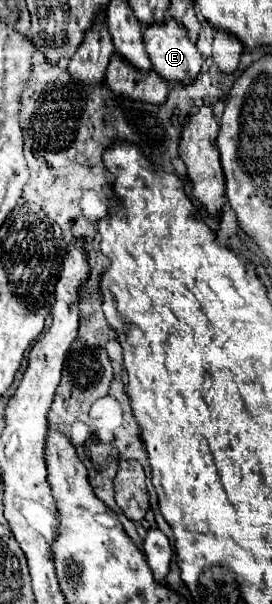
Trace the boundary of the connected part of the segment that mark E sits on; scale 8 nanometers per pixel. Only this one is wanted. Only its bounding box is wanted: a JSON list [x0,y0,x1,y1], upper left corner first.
[143,18,201,84]

